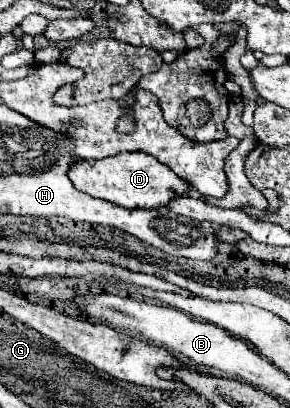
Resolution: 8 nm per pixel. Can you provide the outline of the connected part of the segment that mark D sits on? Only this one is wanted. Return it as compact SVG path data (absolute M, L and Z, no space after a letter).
M121 152L103 160L75 160L67 172L73 186L89 196L113 202L123 208L161 208L167 200L181 196L187 190L165 164L145 152Z

